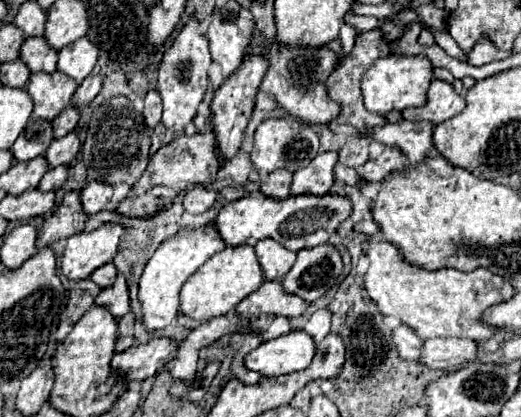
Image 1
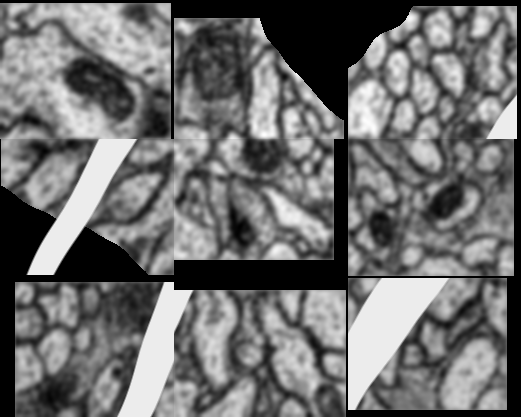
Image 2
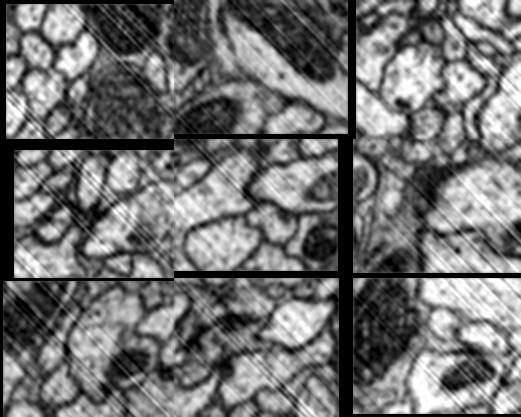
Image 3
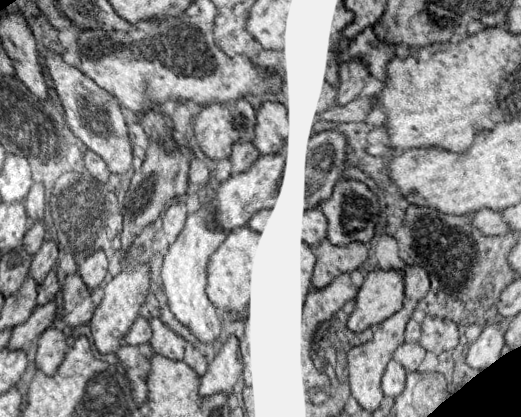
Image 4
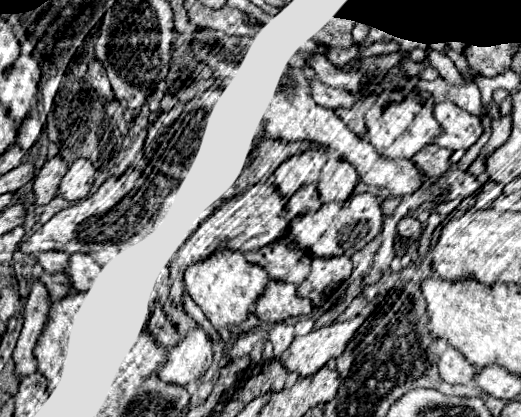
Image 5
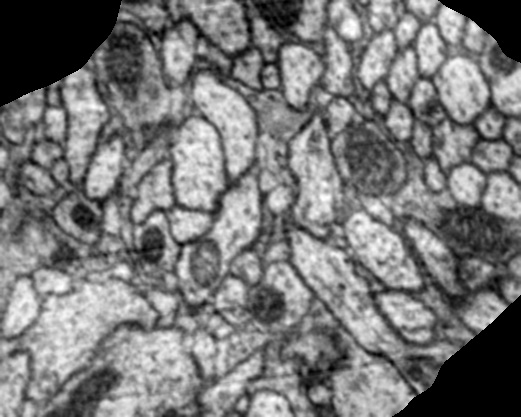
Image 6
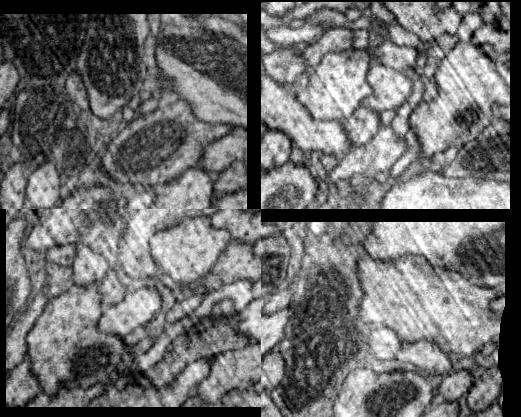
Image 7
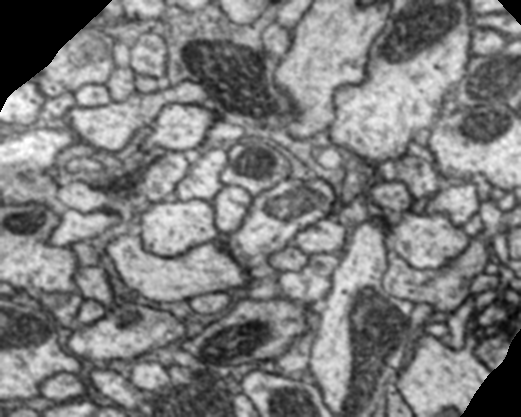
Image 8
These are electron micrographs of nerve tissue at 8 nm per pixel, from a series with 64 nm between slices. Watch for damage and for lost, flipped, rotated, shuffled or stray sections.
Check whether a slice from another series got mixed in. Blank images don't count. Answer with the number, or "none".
none

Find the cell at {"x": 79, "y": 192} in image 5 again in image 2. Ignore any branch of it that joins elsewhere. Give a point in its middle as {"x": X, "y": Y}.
{"x": 491, "y": 110}

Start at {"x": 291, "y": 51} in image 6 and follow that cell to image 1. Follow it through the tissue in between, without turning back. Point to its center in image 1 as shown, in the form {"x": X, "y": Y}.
{"x": 84, "y": 252}

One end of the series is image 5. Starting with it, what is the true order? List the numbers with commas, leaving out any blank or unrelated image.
5, 7, 3, 8, 4, 1, 6, 2

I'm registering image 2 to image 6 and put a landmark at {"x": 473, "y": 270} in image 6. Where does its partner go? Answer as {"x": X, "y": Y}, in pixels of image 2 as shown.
{"x": 45, "y": 145}

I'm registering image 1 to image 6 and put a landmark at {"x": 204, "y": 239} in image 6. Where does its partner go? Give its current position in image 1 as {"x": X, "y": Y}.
{"x": 275, "y": 241}

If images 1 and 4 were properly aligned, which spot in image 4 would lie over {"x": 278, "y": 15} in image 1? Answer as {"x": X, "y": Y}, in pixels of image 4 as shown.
{"x": 128, "y": 20}

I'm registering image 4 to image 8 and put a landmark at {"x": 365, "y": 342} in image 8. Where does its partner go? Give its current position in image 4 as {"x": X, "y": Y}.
{"x": 162, "y": 55}

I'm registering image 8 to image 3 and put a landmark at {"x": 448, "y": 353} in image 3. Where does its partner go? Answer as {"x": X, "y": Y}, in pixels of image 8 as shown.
{"x": 267, "y": 8}

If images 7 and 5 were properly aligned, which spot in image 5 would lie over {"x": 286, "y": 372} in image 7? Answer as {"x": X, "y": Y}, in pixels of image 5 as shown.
{"x": 337, "y": 386}

